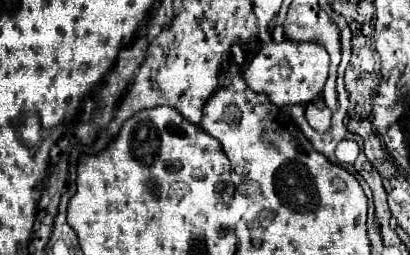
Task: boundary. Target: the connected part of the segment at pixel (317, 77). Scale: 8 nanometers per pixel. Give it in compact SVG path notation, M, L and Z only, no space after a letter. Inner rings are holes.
M271 42L259 44L259 50L249 56L247 64L243 66L243 78L253 92L265 94L271 104L275 106L293 106L293 104L311 104L325 86L329 72L329 54L319 44L309 42Z

